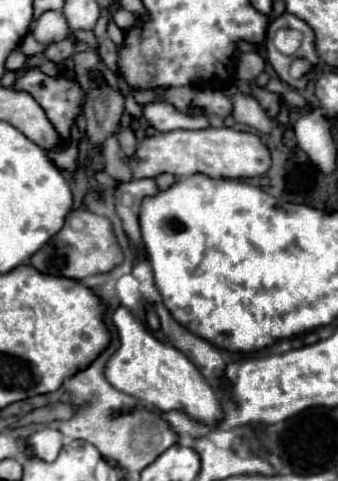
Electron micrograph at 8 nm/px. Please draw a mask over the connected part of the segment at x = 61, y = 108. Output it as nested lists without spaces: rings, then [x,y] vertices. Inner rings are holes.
[[[28,69],[24,77],[16,81],[16,85],[18,89],[26,89],[42,105],[48,119],[66,141],[62,145],[64,149],[70,139],[74,117],[84,103],[84,91],[80,89],[80,85],[74,81],[66,81],[62,75],[48,77],[38,69]]]

